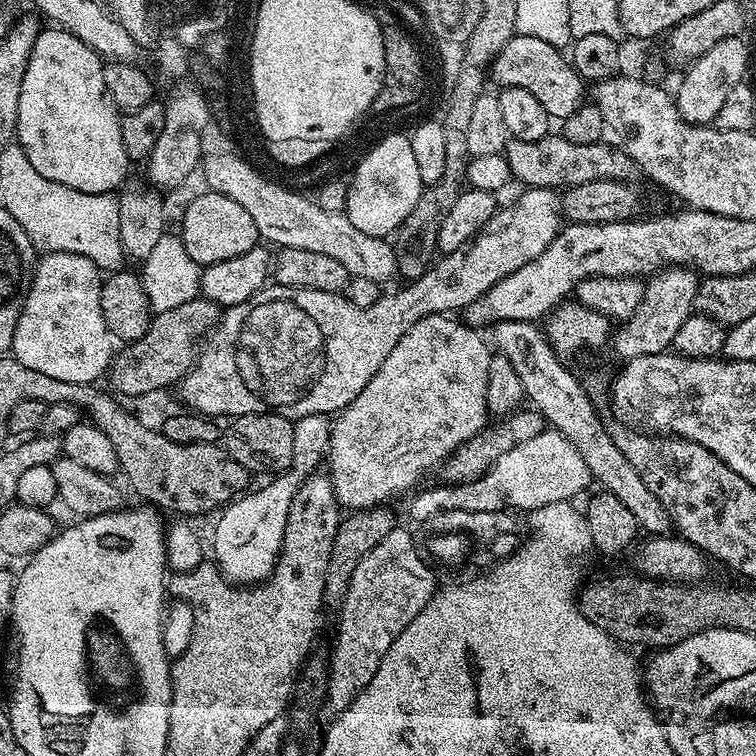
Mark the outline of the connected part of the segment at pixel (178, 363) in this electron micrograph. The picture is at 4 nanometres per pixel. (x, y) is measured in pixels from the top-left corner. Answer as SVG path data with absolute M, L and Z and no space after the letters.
M203 298L191 300L183 306L170 306L170 310L155 313L146 334L131 341L125 347L128 348L125 352L117 351L113 355L110 365L111 391L121 397L148 396L159 388L179 385L181 378L198 359L198 345L215 328L221 315L220 305Z

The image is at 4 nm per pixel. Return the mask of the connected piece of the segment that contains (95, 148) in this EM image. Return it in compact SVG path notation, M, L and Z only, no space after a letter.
M59 26L45 27L34 42L26 78L22 78L22 98L18 98L16 140L26 158L30 158L30 166L34 166L42 178L70 186L70 190L82 190L82 194L115 193L127 178L130 167L126 146L122 146L121 113L106 90L104 65L99 53L74 34Z

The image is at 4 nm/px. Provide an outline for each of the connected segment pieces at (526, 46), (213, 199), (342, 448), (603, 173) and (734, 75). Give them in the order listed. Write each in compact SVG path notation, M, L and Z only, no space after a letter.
M516 34L512 40L506 42L500 53L493 58L490 65L491 83L496 83L500 88L521 88L530 90L546 114L553 121L562 122L580 105L585 103L585 81L572 69L571 59L561 49L550 46L550 42L542 42L542 38L530 38Z
M208 191L191 202L185 217L178 223L178 229L178 239L186 246L186 254L201 266L226 262L226 258L238 258L238 254L246 254L246 250L257 247L260 240L258 226L254 226L254 218L250 218L249 211L225 194L214 191Z
M451 315L423 316L402 334L402 342L390 350L390 358L378 366L378 374L366 382L366 390L335 417L326 455L326 472L332 477L334 494L341 509L374 508L399 492L415 489L415 484L431 468L433 471L459 444L486 427L487 420L484 419L490 416L486 386L492 356L489 345L486 340L484 345L480 335L477 329L469 328Z
M549 134L538 138L538 142L522 142L521 140L509 139L508 144L504 147L502 155L506 158L506 162L510 166L512 171L512 180L518 182L521 180L521 185L527 186L529 188L551 188L553 190L563 190L565 188L570 188L574 184L581 184L582 182L594 182L595 180L628 180L631 177L631 172L634 172L634 165L632 160L625 154L623 148L619 146L613 146L611 148L608 142L601 142L598 144L591 144L590 146L578 146L578 142L570 142L562 134Z
M733 38L718 42L718 46L710 46L706 54L687 65L684 77L680 80L680 89L674 92L678 114L691 124L711 125L716 119L718 110L726 103L726 98L734 86L738 86L745 79L748 72L748 48L743 39Z

